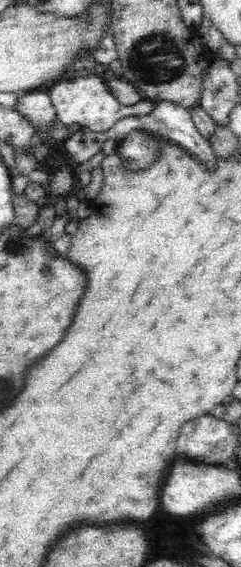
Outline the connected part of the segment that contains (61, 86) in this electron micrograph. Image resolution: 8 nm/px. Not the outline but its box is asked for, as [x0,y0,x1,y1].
[48,75,154,133]

